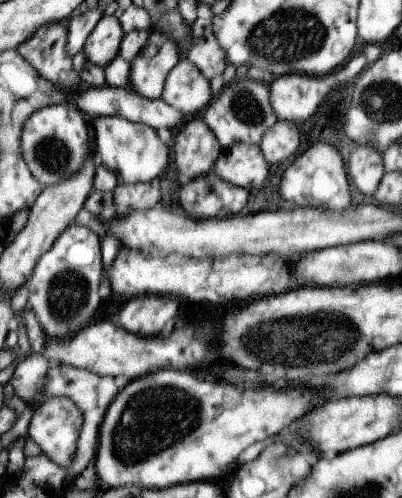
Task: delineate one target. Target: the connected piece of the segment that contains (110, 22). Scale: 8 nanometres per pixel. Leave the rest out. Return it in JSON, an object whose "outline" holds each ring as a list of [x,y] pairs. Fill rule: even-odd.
{"outline":[[[102,16],[84,42],[85,60],[101,69],[116,56],[123,33],[114,16]]]}

